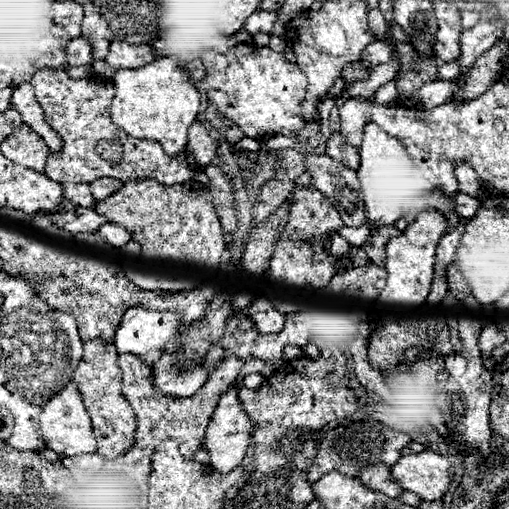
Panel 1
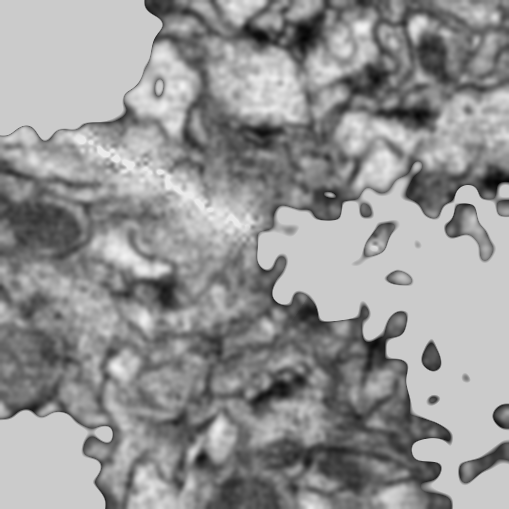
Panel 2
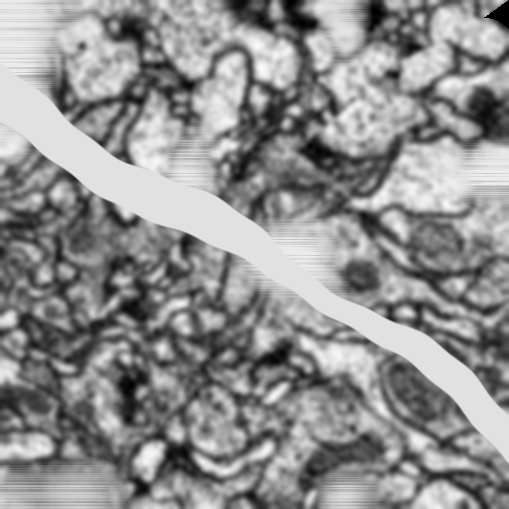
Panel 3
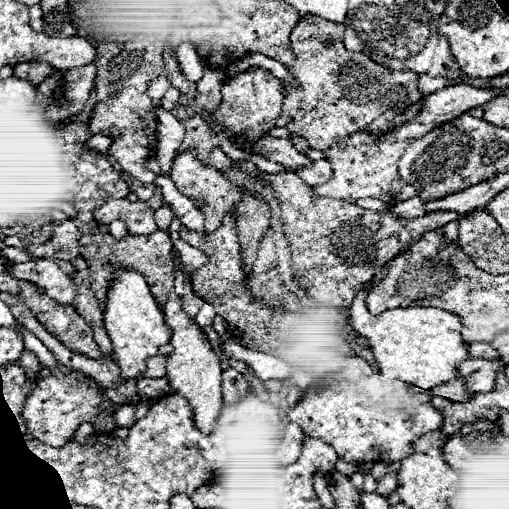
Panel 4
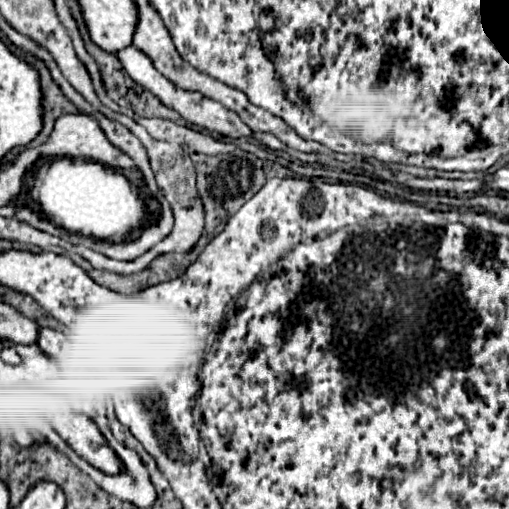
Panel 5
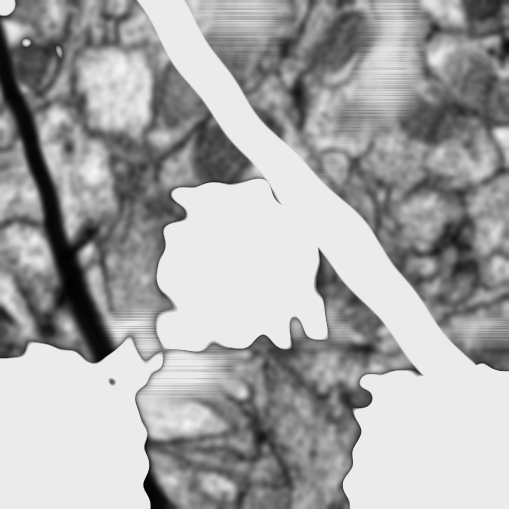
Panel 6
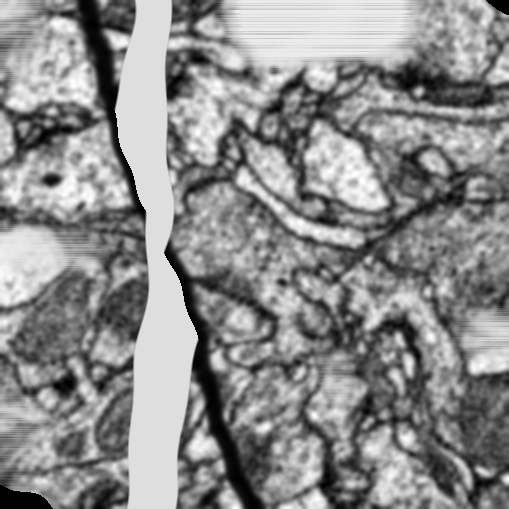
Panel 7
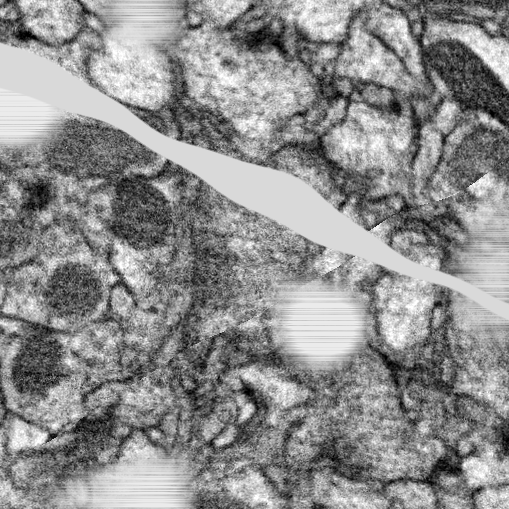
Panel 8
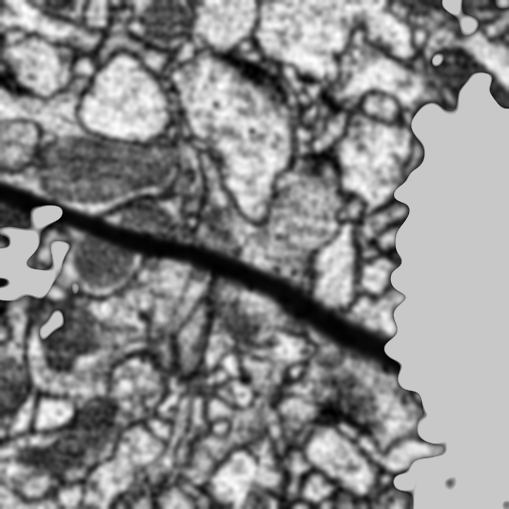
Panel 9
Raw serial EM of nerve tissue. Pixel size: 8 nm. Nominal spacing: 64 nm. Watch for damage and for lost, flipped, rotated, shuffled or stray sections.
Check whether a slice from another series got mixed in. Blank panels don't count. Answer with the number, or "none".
5

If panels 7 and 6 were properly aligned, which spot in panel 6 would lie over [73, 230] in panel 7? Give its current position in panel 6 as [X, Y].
[119, 145]

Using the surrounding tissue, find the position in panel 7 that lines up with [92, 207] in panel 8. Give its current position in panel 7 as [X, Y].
[109, 353]

